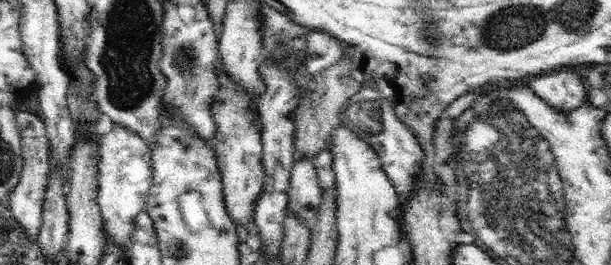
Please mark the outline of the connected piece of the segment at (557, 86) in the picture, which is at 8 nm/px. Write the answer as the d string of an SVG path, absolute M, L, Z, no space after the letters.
M568 67L534 75L530 88L554 109L577 109L588 100L588 86L582 75Z

